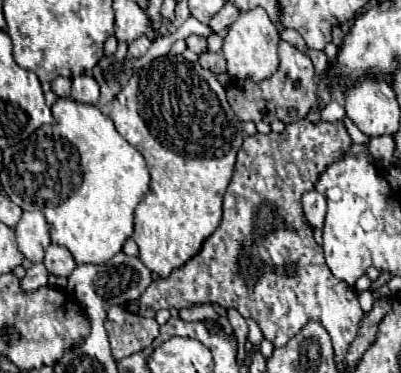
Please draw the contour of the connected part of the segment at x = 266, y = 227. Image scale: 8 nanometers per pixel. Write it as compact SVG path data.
M301 119L299 123L301 125L289 125L283 133L271 131L267 135L257 133L253 137L245 137L237 155L233 177L223 197L221 225L191 261L187 261L181 269L175 269L167 279L155 279L147 287L139 299L139 313L143 317L155 317L159 309L167 307L189 309L197 305L221 305L225 309L237 309L245 319L253 319L261 327L263 337L271 341L275 349L287 345L287 341L295 337L309 321L319 321L333 339L337 353L335 357L345 357L345 351L357 333L363 311L359 307L355 289L335 279L329 271L323 259L323 249L313 239L313 227L303 215L301 195L319 181L319 175L331 163L337 163L343 159L343 155L347 155L353 141L341 121L311 123L309 119Z

